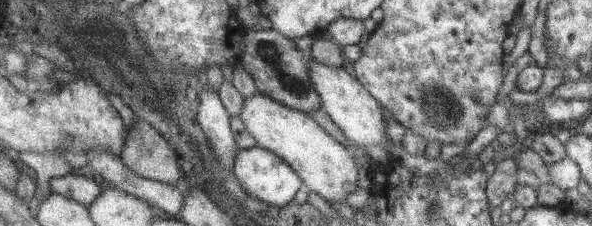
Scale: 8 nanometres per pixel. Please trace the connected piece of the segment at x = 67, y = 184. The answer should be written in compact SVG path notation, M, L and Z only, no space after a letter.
M76 173L55 177L51 181L51 191L65 194L65 196L80 201L87 207L91 207L92 203L102 193L101 187L93 181L93 178Z

